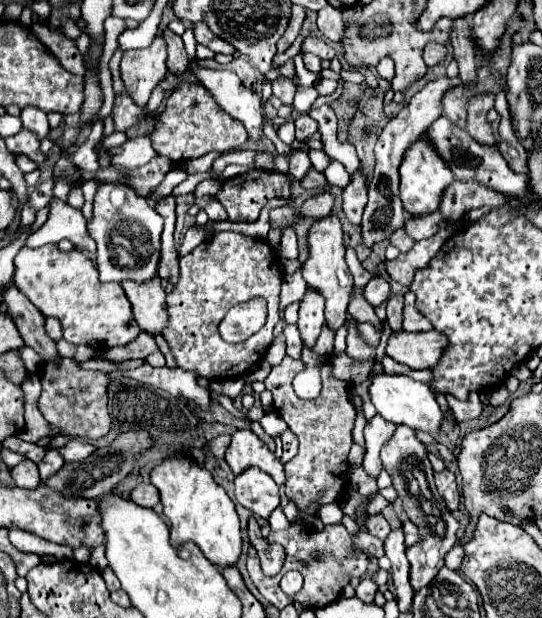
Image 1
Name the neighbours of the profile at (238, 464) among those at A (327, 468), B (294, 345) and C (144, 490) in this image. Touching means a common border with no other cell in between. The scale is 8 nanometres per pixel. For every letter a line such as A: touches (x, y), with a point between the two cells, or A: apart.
A: touches (285, 474)
B: apart
C: apart

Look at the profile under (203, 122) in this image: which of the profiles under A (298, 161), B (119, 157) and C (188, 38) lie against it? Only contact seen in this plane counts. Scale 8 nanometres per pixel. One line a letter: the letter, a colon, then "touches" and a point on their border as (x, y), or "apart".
A: apart
B: touches (152, 144)
C: apart

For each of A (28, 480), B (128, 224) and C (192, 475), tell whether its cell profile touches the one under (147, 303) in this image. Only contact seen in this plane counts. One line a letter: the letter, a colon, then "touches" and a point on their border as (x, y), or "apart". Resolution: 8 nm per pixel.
A: apart
B: touches (139, 282)
C: apart

